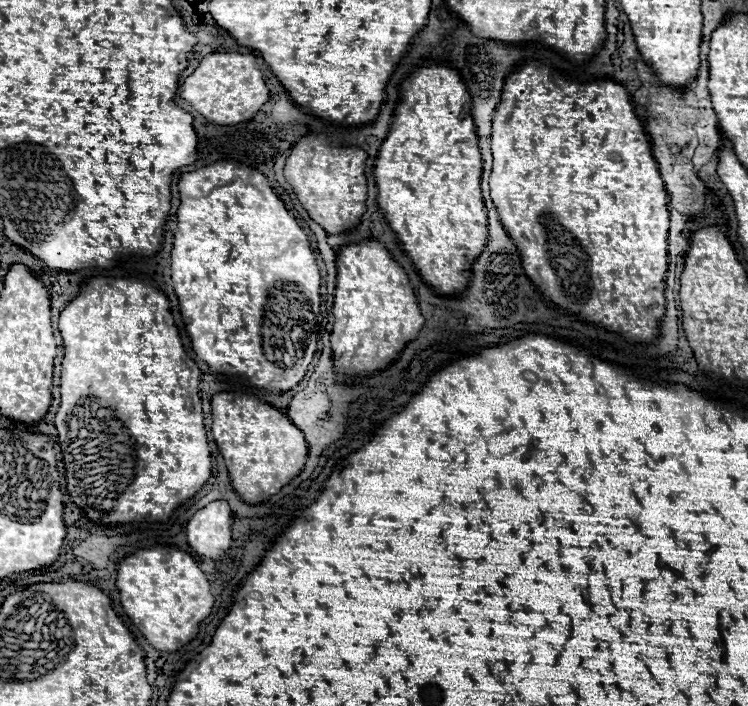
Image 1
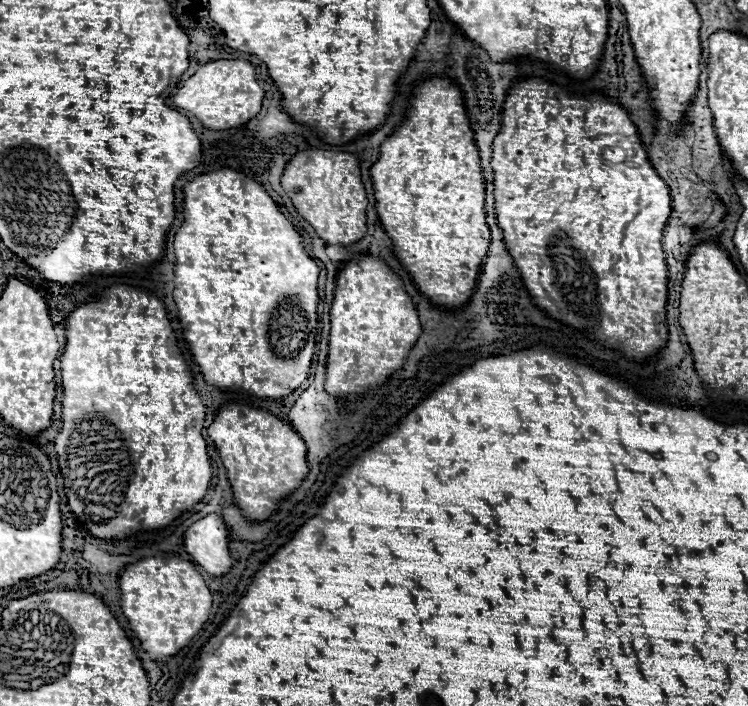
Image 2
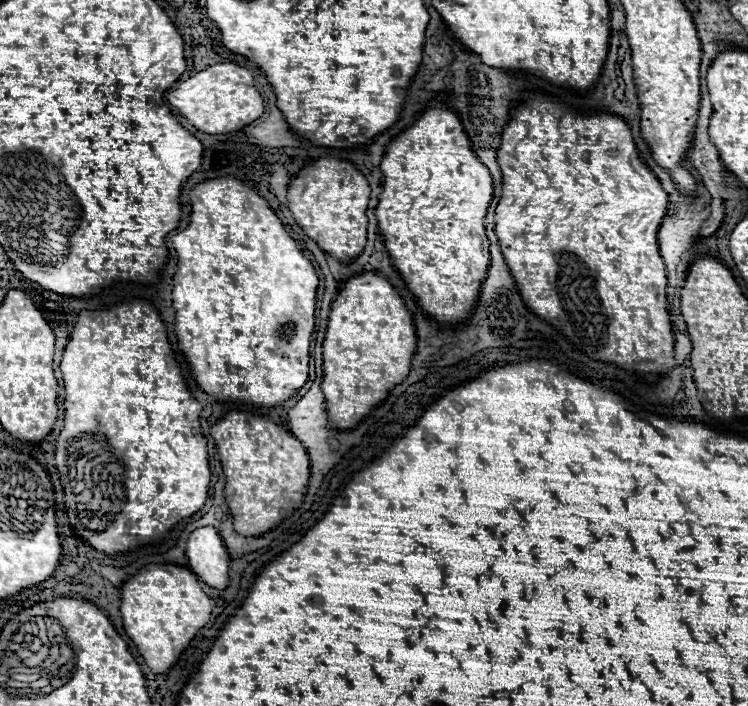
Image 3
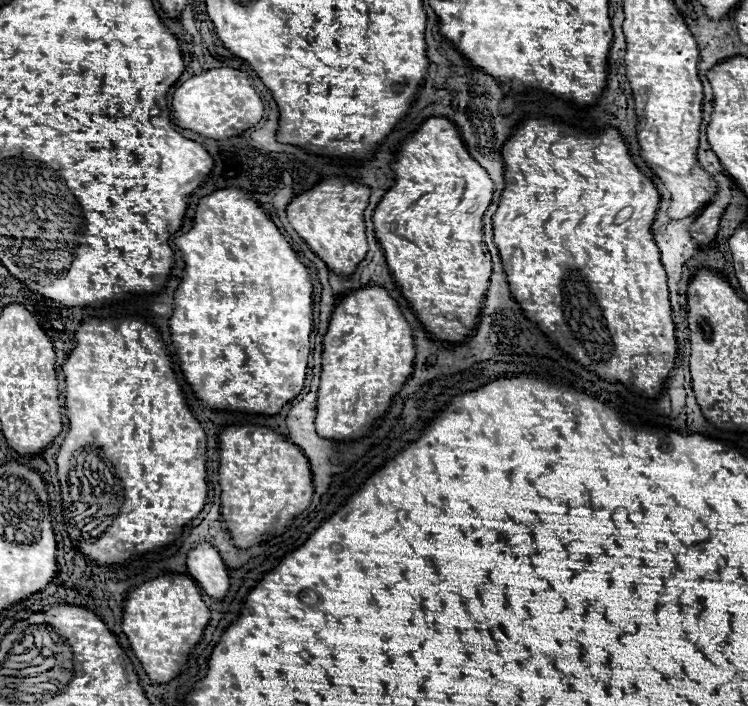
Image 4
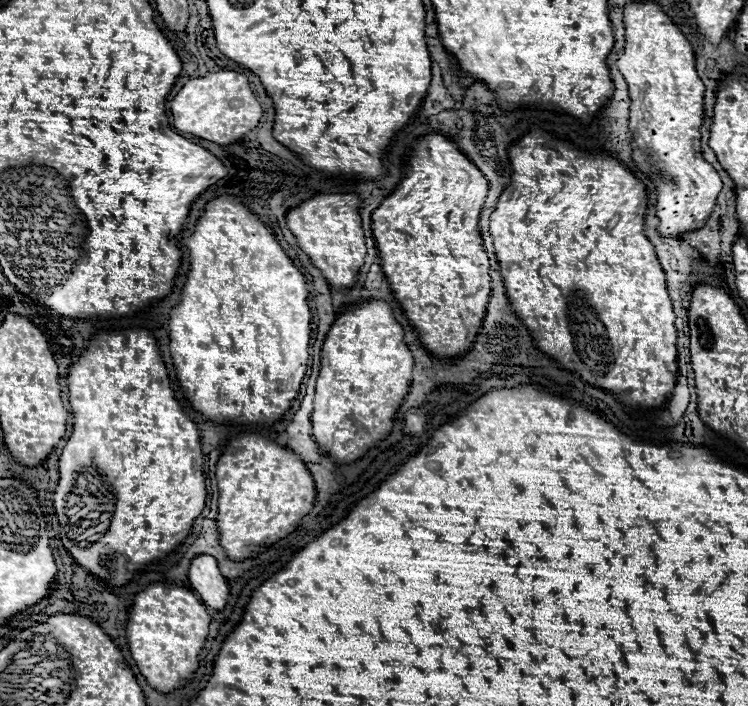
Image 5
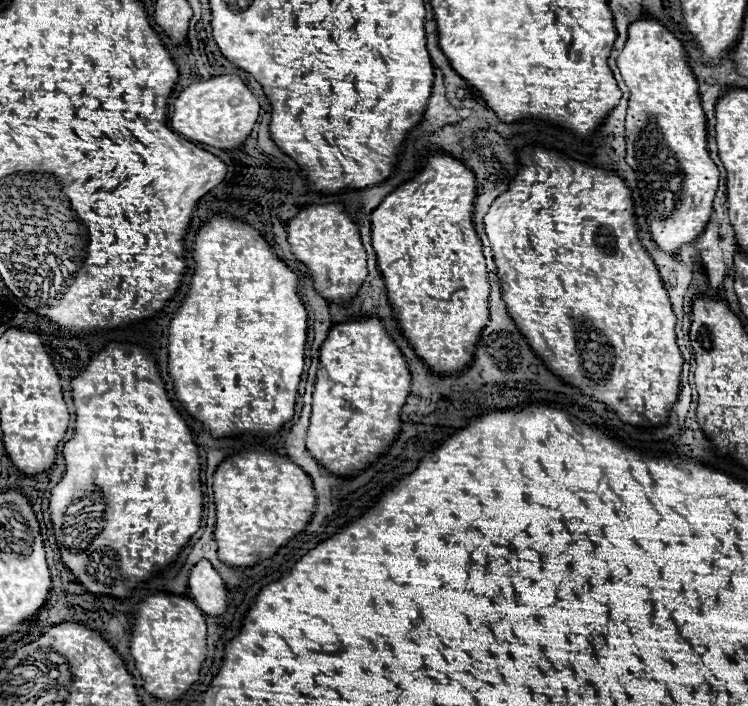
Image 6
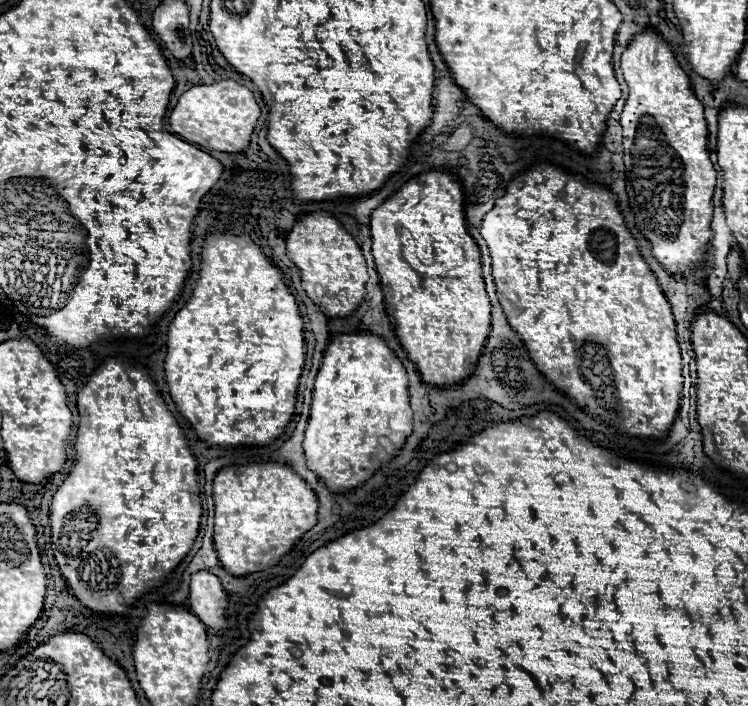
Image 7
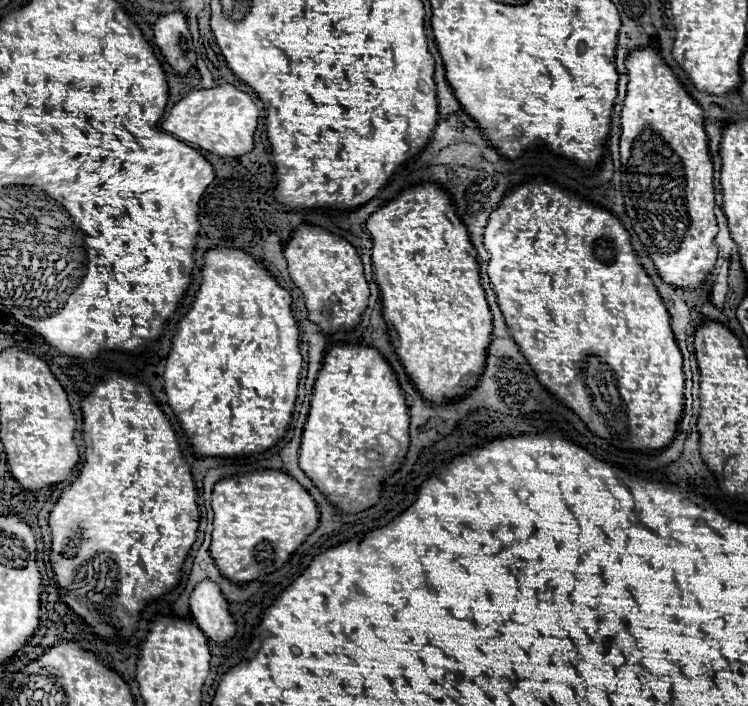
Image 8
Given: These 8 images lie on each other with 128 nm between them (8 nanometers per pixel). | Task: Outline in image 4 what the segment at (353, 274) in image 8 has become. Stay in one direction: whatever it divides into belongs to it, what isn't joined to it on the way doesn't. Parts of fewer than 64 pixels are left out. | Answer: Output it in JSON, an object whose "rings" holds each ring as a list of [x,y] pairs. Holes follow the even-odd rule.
{"rings":[[[326,176],[310,190],[296,196],[286,208],[288,220],[300,238],[304,238],[312,252],[318,254],[330,270],[342,276],[350,276],[368,252],[364,210],[370,194],[372,190],[358,180]]]}

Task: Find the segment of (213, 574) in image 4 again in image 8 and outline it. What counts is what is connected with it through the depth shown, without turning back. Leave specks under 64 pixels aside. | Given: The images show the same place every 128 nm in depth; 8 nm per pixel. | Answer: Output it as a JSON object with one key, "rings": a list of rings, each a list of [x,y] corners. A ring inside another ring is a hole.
{"rings":[[[202,580],[200,584],[196,584],[196,588],[192,590],[190,594],[190,612],[192,612],[192,618],[194,622],[198,624],[198,628],[202,628],[202,632],[210,638],[210,640],[216,640],[216,642],[226,642],[230,640],[234,634],[236,634],[236,624],[234,624],[234,618],[230,616],[228,612],[228,600],[222,596],[220,592],[220,586],[212,580]]]}

